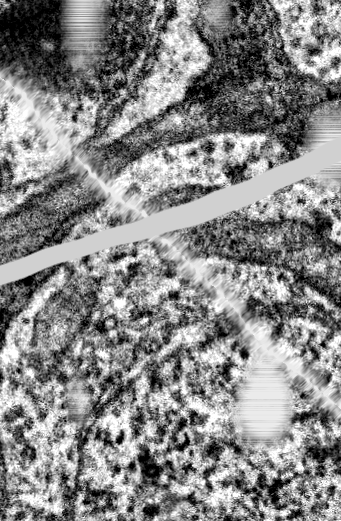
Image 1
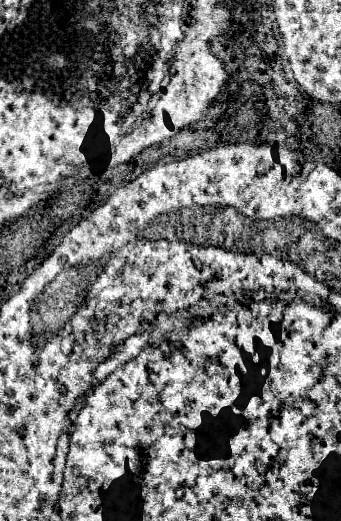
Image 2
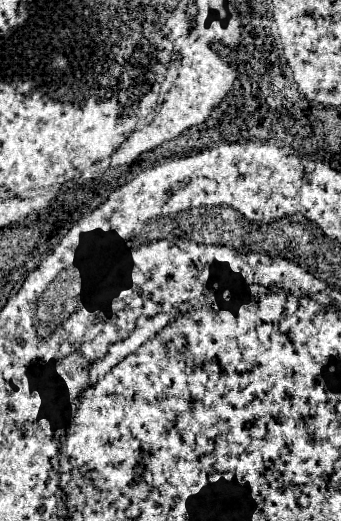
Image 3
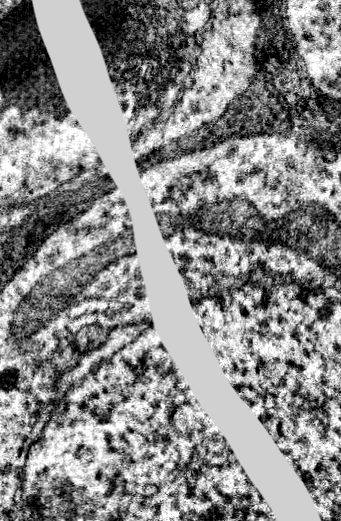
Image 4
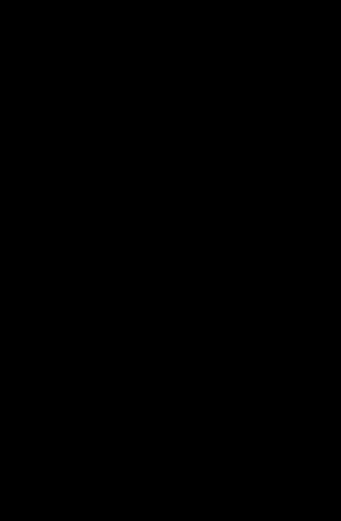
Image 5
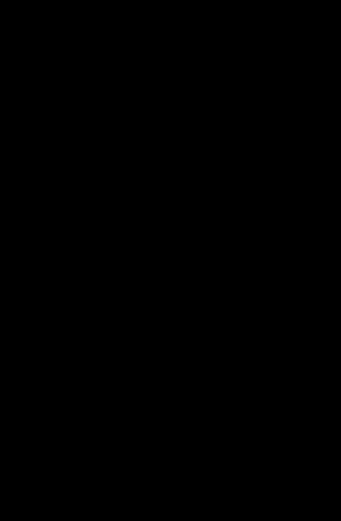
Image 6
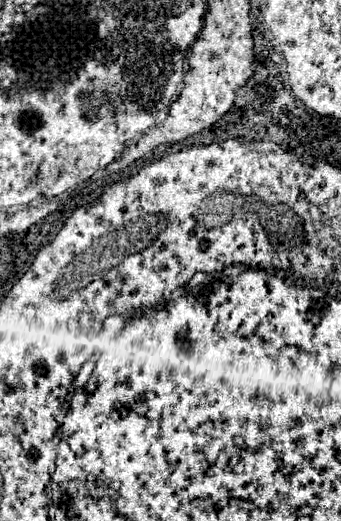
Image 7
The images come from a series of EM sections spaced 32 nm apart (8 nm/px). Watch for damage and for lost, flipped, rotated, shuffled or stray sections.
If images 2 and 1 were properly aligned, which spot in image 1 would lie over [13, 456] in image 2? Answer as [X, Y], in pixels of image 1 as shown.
[24, 478]

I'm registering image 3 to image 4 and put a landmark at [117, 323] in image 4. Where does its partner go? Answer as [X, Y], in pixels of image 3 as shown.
[142, 311]

